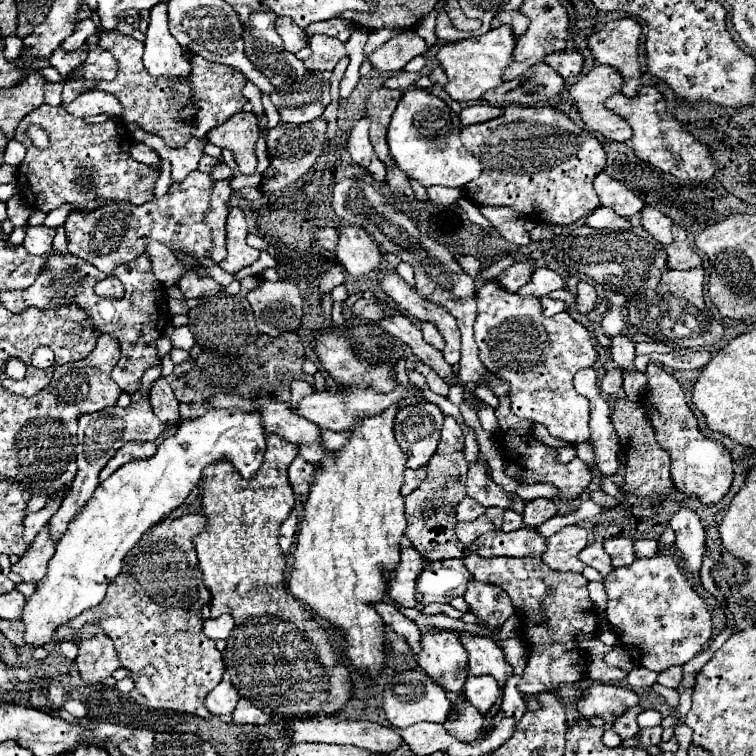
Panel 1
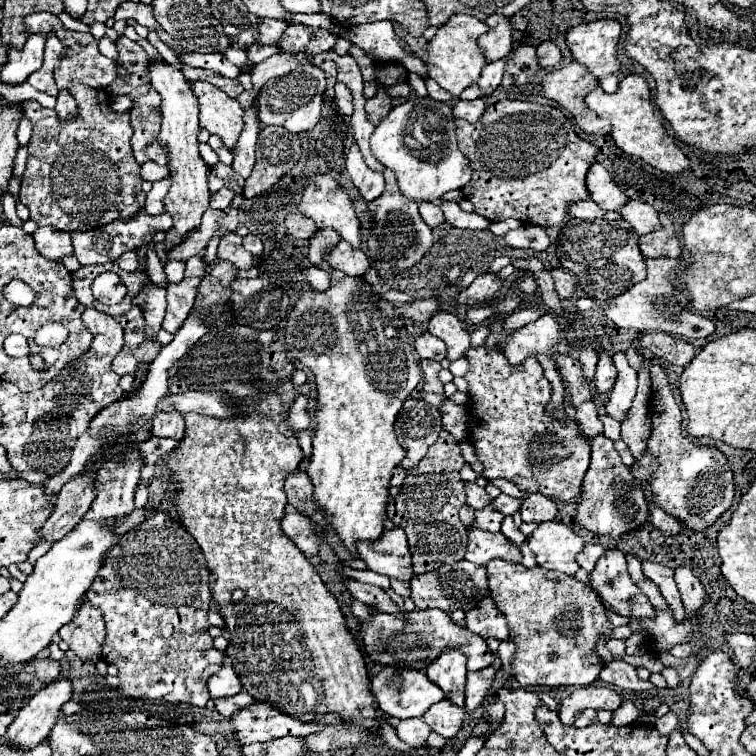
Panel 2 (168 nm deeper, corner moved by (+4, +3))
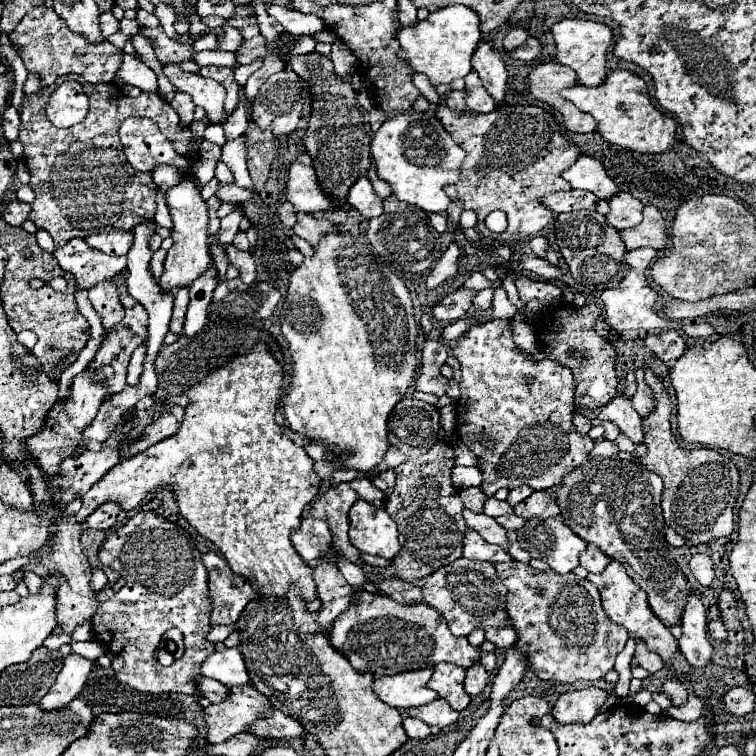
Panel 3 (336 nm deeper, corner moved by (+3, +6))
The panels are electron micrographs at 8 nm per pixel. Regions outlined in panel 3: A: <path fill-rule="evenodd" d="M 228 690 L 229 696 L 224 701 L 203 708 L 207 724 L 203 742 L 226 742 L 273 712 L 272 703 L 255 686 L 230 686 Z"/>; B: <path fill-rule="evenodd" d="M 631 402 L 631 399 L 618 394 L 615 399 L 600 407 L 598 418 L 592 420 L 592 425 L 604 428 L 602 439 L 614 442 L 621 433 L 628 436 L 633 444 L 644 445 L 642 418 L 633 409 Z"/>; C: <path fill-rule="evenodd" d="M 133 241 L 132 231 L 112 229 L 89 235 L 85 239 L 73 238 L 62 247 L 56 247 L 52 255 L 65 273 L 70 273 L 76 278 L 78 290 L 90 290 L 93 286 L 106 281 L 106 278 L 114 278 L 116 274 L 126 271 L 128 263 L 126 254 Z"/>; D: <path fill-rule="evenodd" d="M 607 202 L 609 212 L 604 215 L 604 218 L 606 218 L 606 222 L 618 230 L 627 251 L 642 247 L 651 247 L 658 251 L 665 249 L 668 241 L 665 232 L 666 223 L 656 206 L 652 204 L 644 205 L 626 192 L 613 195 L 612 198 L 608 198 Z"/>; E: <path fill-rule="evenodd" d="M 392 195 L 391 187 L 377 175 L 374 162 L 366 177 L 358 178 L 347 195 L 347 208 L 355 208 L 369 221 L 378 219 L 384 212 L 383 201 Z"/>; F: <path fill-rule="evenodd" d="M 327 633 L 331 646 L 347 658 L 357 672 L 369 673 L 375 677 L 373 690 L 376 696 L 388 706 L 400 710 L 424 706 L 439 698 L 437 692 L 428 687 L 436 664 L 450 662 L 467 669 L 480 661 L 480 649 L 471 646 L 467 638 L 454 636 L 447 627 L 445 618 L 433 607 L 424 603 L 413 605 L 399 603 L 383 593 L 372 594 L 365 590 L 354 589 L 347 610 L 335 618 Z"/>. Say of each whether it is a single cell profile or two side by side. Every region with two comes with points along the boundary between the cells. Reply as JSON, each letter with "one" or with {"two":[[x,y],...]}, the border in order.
{"A":"one","B":{"two":[[597,418],[612,421],[620,432]]},"C":{"two":[[85,239],[89,245],[103,253],[125,255]]},"D":{"two":[[644,205],[639,223],[632,227],[618,230]]},"E":{"two":[[366,176],[371,184],[372,191],[382,201]]},"F":{"two":[[432,668],[422,667],[400,671],[393,675],[380,675],[375,678]]}}

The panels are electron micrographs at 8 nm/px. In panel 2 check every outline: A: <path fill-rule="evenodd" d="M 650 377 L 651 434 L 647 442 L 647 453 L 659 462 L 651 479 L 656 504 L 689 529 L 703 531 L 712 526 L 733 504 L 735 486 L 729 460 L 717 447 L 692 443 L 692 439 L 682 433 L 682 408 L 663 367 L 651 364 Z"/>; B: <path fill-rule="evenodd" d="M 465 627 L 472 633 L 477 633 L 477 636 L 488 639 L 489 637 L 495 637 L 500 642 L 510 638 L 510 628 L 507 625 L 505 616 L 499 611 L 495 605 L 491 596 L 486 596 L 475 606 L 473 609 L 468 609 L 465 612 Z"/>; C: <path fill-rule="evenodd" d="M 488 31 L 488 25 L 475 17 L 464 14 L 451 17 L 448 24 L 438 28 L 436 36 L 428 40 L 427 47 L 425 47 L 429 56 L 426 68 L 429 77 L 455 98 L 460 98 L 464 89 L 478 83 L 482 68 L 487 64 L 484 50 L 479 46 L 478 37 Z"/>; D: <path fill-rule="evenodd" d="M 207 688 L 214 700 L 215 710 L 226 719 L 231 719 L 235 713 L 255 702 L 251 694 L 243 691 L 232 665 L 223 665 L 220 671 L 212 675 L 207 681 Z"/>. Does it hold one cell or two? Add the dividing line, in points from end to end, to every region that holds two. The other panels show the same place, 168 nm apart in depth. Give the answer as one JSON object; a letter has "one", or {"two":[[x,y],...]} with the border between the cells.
{"A":"one","B":"one","C":"one","D":{"two":[[242,689],[240,692],[230,696],[222,696],[214,700]]}}

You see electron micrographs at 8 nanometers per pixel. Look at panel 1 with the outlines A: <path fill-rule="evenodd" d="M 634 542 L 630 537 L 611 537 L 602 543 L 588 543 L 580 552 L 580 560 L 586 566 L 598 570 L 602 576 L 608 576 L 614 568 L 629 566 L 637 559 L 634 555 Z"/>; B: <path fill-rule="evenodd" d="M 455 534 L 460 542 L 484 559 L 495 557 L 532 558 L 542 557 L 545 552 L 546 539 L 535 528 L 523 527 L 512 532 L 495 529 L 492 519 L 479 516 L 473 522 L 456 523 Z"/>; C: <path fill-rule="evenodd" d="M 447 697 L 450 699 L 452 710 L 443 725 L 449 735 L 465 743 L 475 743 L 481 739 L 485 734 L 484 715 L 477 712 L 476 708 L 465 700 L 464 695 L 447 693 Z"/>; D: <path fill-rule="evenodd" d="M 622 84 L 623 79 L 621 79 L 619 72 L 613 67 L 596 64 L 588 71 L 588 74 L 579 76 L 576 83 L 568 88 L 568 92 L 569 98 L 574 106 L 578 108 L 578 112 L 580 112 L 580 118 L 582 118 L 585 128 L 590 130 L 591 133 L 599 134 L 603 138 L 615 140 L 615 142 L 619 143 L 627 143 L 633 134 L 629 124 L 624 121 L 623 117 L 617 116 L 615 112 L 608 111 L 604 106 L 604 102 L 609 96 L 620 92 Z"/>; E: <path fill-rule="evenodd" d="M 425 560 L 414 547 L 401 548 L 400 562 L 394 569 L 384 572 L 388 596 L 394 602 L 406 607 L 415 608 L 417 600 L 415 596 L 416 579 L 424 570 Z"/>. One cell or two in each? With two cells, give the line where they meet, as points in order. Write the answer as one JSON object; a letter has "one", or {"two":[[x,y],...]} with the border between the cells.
{"A":{"two":[[602,542],[603,550],[609,556],[614,567]]},"B":{"two":[[494,529],[478,535],[467,546]]},"C":"one","D":"one","E":"one"}

